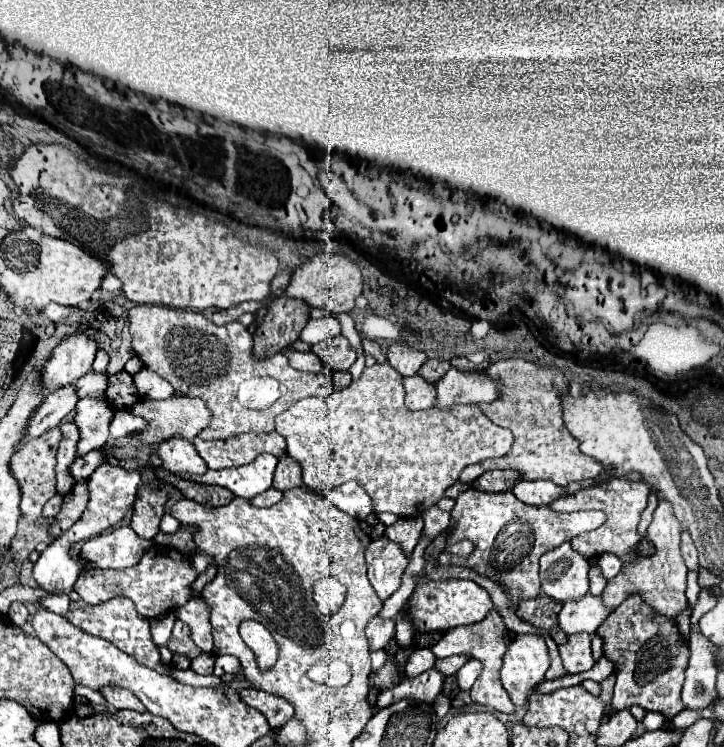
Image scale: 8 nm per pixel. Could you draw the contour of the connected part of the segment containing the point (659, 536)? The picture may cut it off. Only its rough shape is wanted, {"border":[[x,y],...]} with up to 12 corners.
{"border":[[659,500],[647,540],[655,556],[623,566],[603,590],[609,608],[627,592],[669,618],[687,608],[681,524]]}

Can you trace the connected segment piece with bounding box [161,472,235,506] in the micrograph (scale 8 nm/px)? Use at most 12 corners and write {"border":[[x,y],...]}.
{"border":[[163,472],[187,498],[205,506],[223,506],[235,496],[225,488],[199,486]]}

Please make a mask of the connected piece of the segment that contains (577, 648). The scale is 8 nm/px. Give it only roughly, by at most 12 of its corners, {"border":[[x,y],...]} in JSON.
{"border":[[587,632],[559,644],[563,666],[581,674],[597,662]]}

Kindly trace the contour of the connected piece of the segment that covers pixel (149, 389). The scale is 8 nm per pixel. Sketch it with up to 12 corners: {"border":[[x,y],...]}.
{"border":[[147,368],[133,376],[139,396],[163,400],[175,394],[167,380]]}

